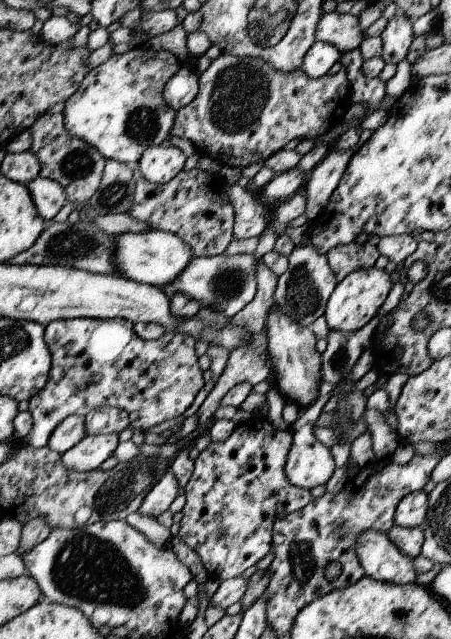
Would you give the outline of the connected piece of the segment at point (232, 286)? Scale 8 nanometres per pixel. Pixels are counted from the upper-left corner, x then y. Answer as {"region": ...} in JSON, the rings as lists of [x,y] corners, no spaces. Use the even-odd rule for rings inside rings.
{"region":[[[222,253],[205,257],[192,257],[184,270],[181,270],[181,273],[177,274],[172,282],[164,285],[162,290],[170,300],[176,293],[182,293],[193,301],[199,302],[201,308],[209,306],[231,319],[251,302],[259,289],[256,276],[258,259],[255,253],[235,255]]]}

